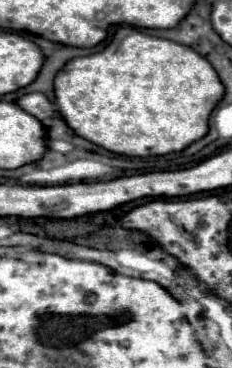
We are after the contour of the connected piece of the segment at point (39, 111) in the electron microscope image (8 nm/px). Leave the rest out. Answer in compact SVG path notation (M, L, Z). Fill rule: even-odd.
M27 93L23 95L17 105L21 109L25 109L27 113L31 113L33 117L37 117L39 121L45 121L45 119L51 119L55 115L55 107L53 103L43 95L43 93Z

